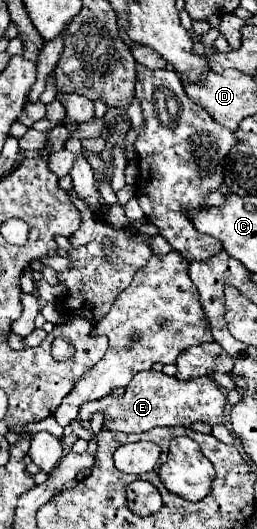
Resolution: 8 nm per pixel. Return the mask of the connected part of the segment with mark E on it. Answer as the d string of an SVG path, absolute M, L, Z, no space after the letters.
M140 371L134 375L134 379L128 383L126 393L120 397L108 395L104 399L84 403L80 407L80 419L90 421L96 411L104 411L104 427L110 431L122 431L122 433L142 433L154 427L170 427L170 425L182 425L188 427L194 421L204 421L210 425L224 421L224 405L226 395L220 391L220 387L210 377L200 377L192 381L178 381L174 377L164 375L162 371Z

